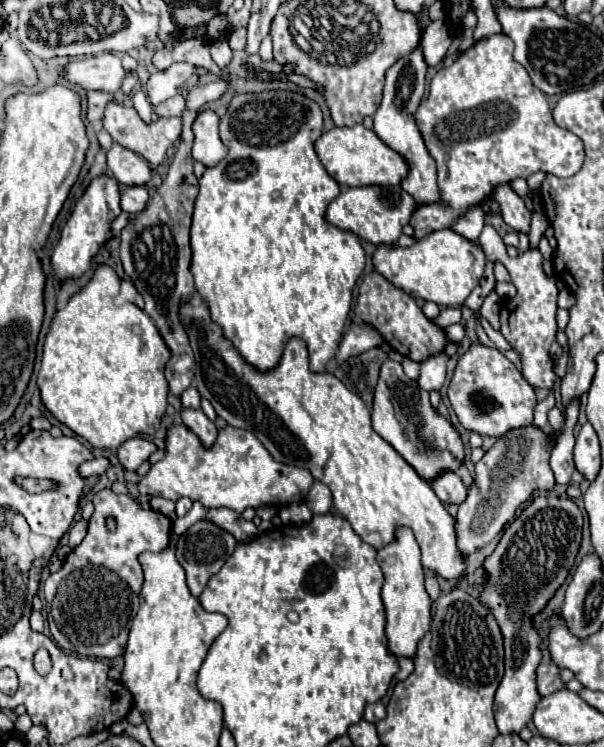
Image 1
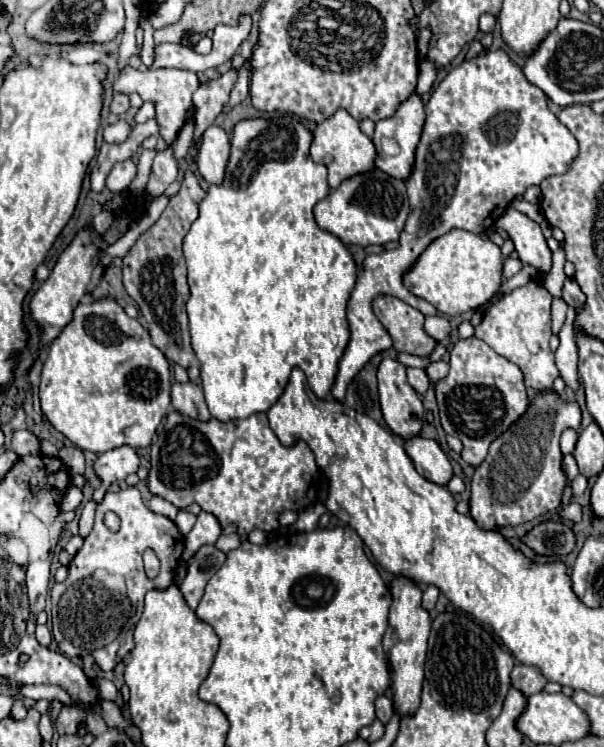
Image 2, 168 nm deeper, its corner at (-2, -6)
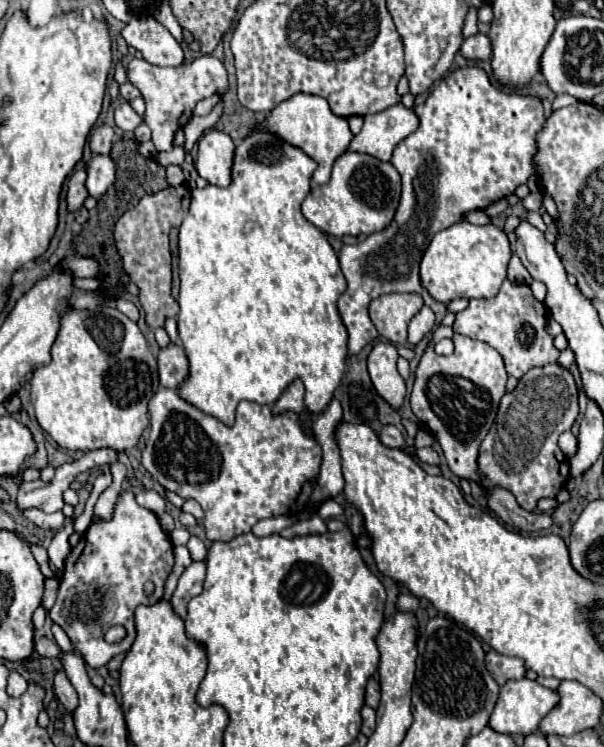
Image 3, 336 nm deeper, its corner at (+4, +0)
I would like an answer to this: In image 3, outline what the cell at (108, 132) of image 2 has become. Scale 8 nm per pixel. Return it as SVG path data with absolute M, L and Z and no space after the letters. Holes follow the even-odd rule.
M100 125L92 131L92 137L90 137L90 149L94 155L98 153L110 153L110 147L112 147L112 139L114 139L114 129L108 127L108 125Z

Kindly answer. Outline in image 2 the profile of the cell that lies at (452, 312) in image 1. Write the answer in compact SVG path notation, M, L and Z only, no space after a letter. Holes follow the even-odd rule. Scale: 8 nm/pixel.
M432 315L432 317L426 317L424 331L436 341L444 341L448 337L448 333L450 333L450 323L440 315Z

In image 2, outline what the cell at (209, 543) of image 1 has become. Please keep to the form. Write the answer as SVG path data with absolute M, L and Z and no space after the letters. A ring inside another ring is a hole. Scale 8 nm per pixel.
M204 545L190 557L188 575L180 587L184 601L190 609L196 609L196 605L204 595L204 587L208 579L220 569L224 559L226 559L226 553L218 551L214 545Z

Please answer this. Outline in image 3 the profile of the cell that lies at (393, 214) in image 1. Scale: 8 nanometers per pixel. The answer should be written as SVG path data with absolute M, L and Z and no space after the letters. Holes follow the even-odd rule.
M346 151L332 169L332 179L314 189L302 203L302 215L328 235L372 235L390 225L400 201L400 175L392 163L382 163L372 155Z

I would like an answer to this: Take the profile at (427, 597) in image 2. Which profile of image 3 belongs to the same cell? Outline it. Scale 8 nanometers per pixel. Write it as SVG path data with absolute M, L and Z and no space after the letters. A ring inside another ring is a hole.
M406 593L406 595L398 597L398 609L400 611L412 611L414 613L418 607L420 607L420 599L412 593Z

